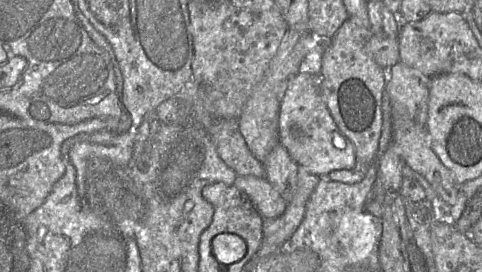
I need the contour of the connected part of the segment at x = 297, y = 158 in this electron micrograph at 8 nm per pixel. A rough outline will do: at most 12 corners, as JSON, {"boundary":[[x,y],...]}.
{"boundary":[[303,61],[280,104],[278,141],[320,177],[355,168],[355,147]]}

